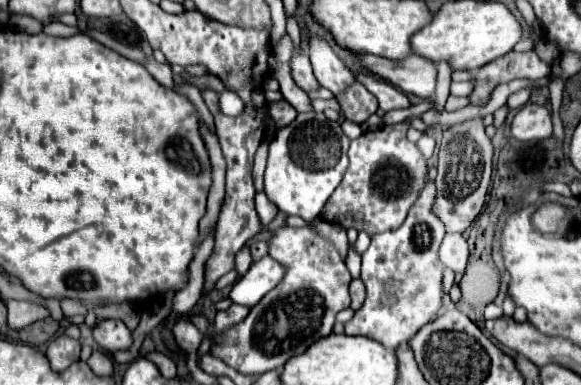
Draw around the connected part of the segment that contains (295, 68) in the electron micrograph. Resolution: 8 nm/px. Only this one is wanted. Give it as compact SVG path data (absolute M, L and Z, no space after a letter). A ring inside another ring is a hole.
M304 53L294 55L294 57L290 59L290 67L292 67L292 79L294 79L294 83L296 83L300 89L304 89L304 91L308 93L308 91L314 91L314 89L320 87L318 81L316 81L316 77L314 77L314 73L310 71L308 55L304 55Z

